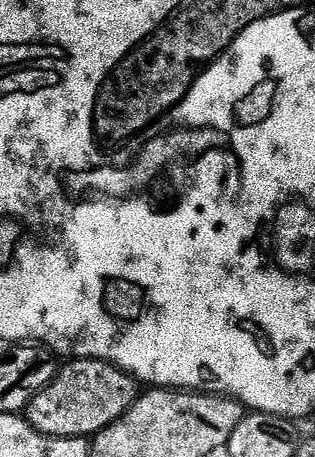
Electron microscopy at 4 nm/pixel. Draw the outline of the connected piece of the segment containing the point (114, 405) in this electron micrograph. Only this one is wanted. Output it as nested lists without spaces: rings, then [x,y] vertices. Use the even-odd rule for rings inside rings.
[[[71,359],[59,367],[54,381],[37,392],[24,410],[26,421],[46,436],[93,438],[100,430],[112,426],[140,395],[133,376],[103,360]]]

